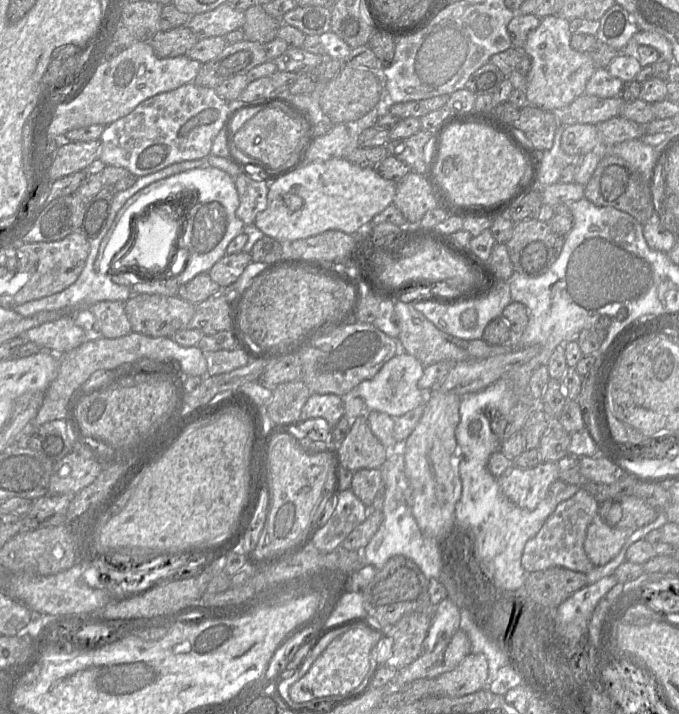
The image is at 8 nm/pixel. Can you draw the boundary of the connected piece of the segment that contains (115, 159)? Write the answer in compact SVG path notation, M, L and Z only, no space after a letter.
M188 83L169 92L157 94L141 102L128 115L107 125L100 136L99 159L106 166L120 166L137 177L155 173L177 162L207 158L213 140L221 131L228 115L228 101L212 88Z

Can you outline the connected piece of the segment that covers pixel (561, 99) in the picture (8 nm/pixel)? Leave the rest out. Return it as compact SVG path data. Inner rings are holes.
M557 14L542 18L540 25L529 32L523 48L531 58L525 89L528 104L547 111L566 107L585 94L587 82L595 72L595 64L589 54L572 48L573 33L569 21Z

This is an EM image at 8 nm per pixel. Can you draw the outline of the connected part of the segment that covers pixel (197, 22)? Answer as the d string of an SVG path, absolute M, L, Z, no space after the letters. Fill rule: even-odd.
M223 3L212 11L192 16L186 26L199 40L225 36L233 30L241 29L244 23L244 11L237 10L228 3Z

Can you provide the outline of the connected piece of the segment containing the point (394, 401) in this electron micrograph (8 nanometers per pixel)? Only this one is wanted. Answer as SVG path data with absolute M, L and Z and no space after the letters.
M398 353L387 361L373 378L361 382L354 388L352 394L362 398L368 411L383 412L392 418L398 418L426 401L429 392L424 392L418 387L424 368L425 366L414 356Z

